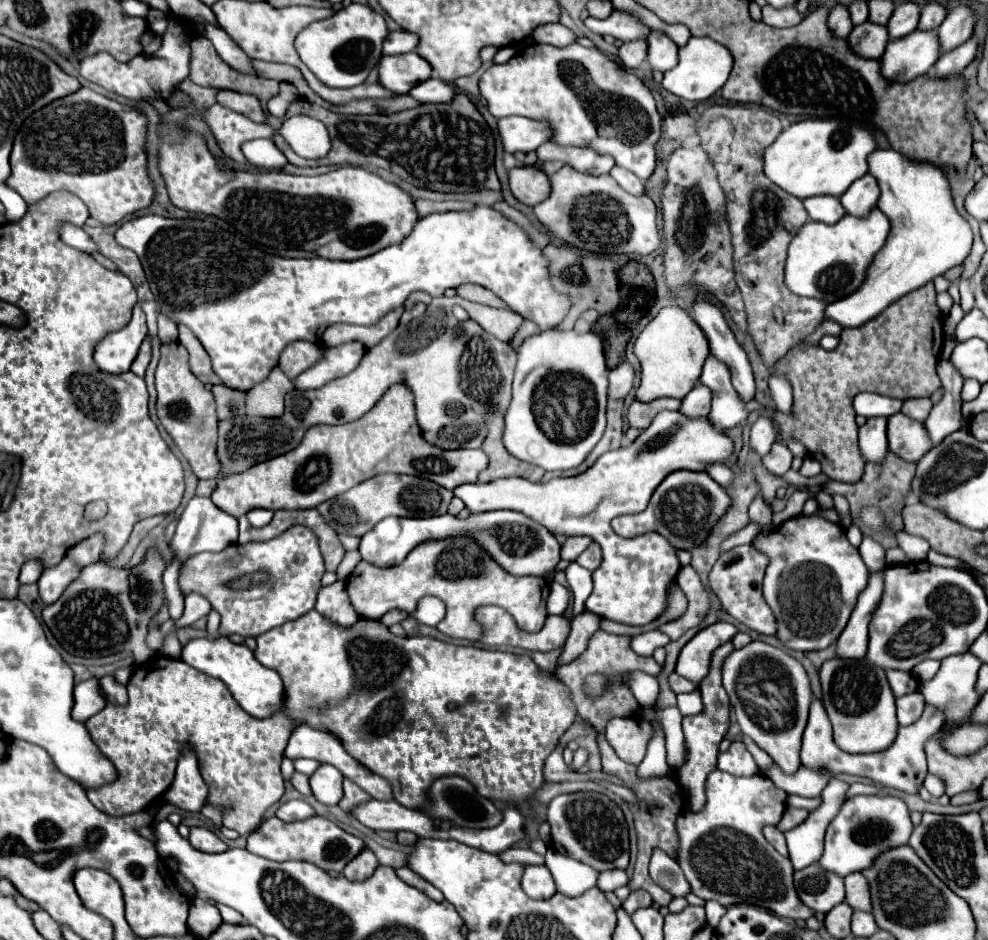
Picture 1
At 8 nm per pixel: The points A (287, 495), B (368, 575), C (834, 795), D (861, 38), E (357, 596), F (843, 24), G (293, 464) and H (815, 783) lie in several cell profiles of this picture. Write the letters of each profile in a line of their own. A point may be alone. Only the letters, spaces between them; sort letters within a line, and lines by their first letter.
A G
B E
C
D
F
H

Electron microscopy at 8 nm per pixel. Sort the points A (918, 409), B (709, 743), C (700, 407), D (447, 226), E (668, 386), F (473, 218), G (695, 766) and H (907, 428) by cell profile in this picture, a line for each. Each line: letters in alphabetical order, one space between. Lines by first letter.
A
B G
C
D F
E
H

